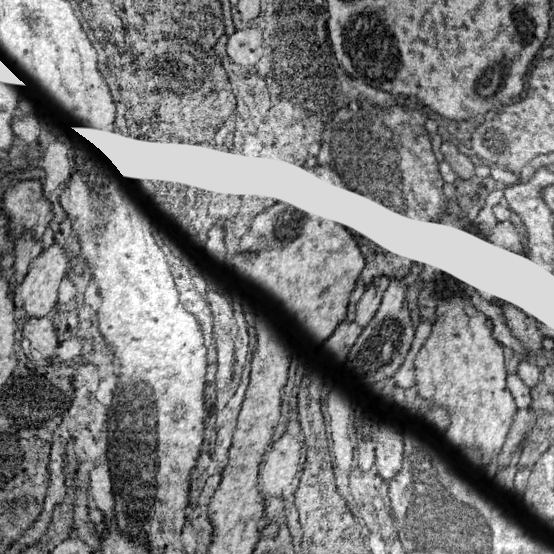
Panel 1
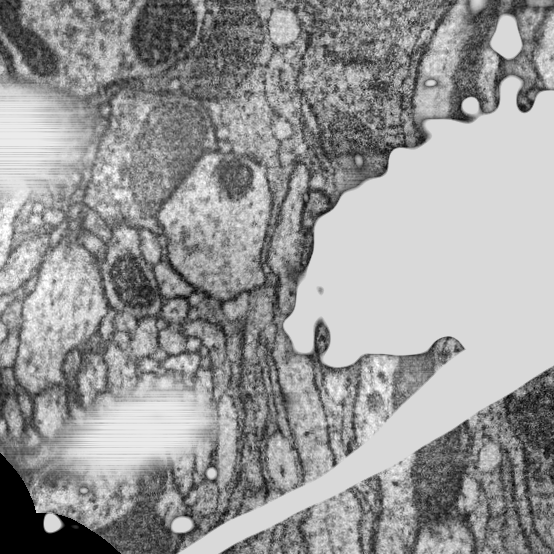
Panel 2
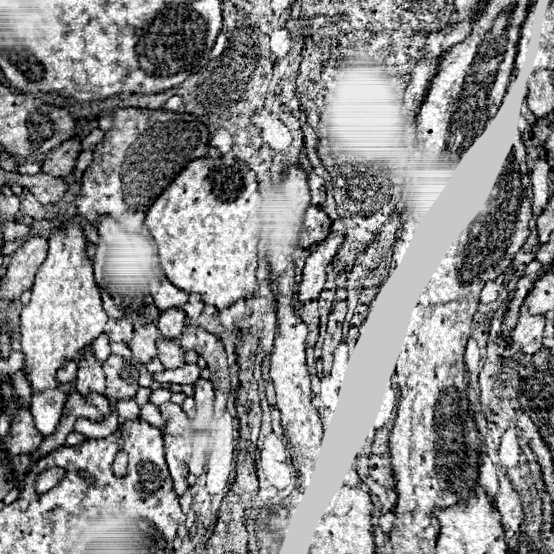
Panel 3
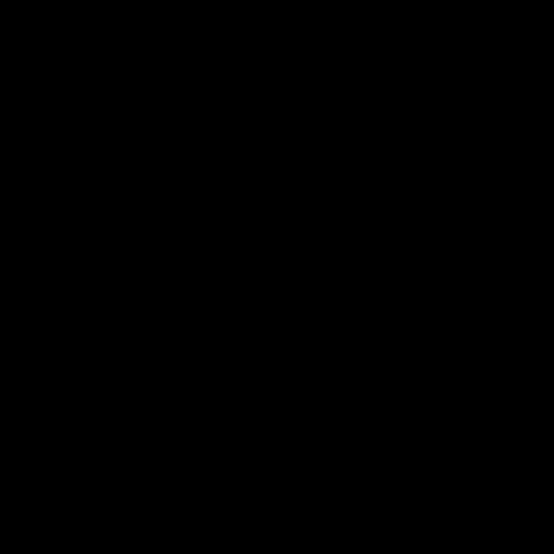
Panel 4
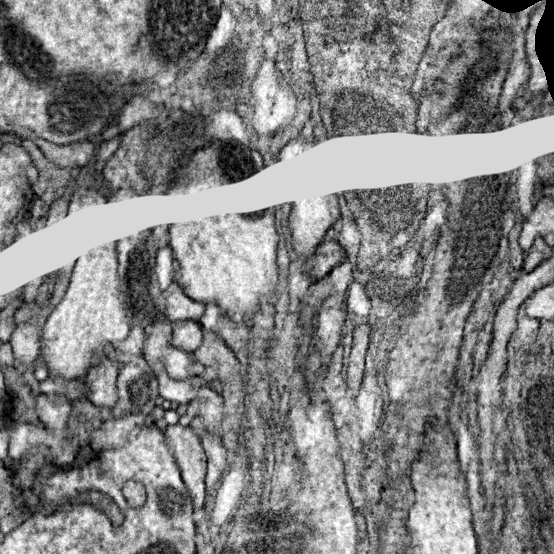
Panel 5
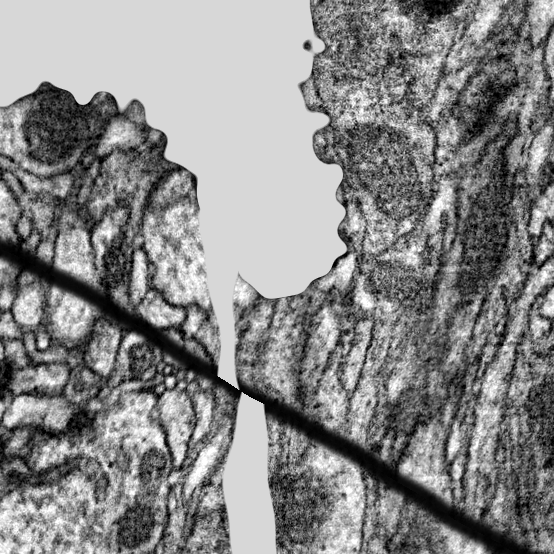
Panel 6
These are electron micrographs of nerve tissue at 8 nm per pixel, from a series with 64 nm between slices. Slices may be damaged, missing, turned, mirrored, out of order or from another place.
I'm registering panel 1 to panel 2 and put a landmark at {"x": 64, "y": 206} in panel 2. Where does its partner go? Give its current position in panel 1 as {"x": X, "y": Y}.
{"x": 473, "y": 217}

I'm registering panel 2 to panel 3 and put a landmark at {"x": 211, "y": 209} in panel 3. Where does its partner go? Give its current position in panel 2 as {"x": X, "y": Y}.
{"x": 222, "y": 204}

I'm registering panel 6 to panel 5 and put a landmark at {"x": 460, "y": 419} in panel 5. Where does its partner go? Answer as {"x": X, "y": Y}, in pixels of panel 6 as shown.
{"x": 454, "y": 417}

